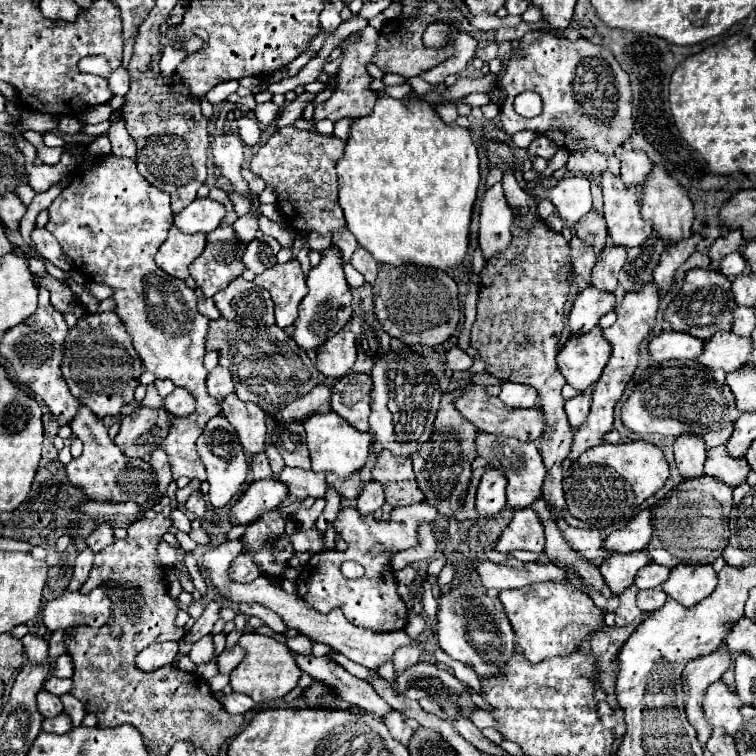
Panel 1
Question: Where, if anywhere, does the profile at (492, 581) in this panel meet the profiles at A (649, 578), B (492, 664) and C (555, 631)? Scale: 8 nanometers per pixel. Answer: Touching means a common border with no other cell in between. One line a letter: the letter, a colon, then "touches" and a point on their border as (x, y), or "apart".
A: apart
B: touches (487, 587)
C: touches (533, 583)

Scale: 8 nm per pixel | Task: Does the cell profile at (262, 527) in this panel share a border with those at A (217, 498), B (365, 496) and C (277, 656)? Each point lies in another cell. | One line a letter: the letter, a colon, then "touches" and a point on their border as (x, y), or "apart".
A: apart
B: apart
C: apart

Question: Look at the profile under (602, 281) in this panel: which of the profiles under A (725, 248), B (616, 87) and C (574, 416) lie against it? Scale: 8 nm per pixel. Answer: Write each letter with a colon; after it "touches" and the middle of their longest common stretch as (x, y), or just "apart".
A: apart
B: apart
C: apart

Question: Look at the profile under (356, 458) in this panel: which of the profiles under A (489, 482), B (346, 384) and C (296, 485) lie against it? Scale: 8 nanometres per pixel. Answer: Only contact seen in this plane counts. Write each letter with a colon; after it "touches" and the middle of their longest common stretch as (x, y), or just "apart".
A: apart
B: touches (347, 421)
C: touches (318, 471)

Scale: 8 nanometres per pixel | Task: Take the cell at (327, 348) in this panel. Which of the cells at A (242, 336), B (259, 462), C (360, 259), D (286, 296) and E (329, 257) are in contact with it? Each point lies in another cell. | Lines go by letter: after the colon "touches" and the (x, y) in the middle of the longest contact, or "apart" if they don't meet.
A: touches (317, 370)
B: apart
C: apart
D: apart
E: touches (331, 336)

